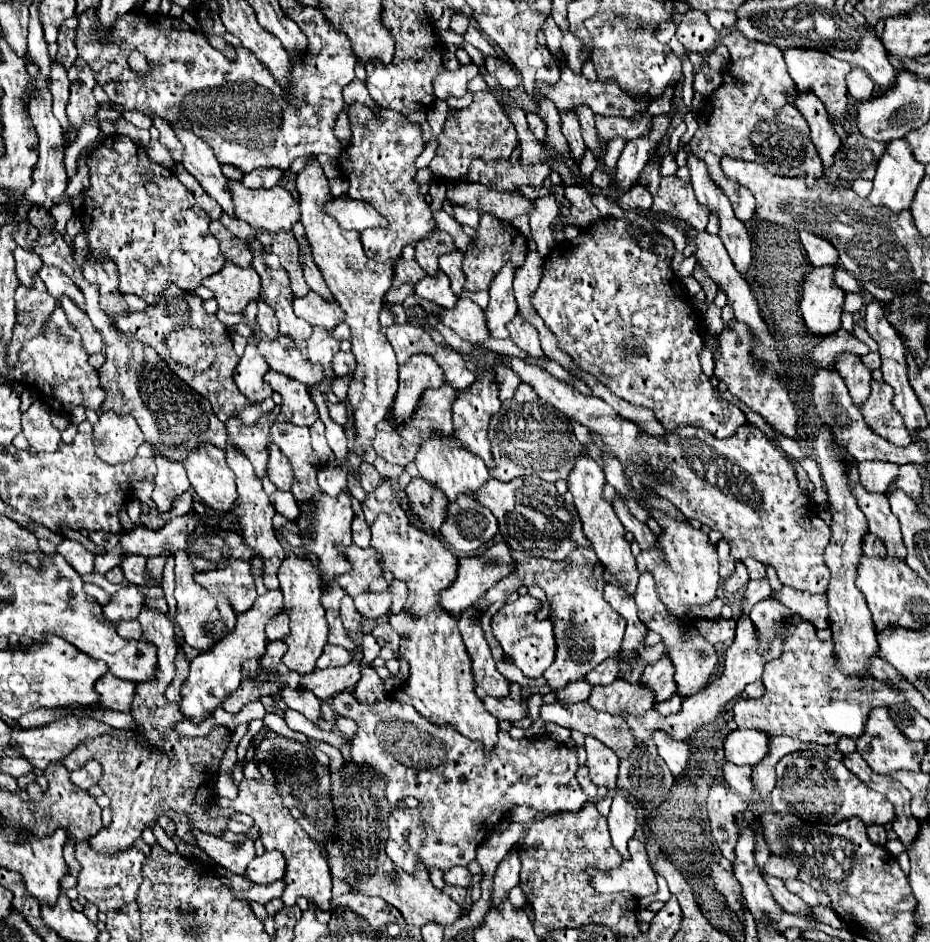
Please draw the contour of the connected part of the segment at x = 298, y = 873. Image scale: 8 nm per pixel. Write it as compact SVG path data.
M256 761L256 767L262 775L262 781L242 781L238 785L240 795L228 803L230 809L246 813L254 819L254 825L260 827L260 835L262 835L262 843L266 849L278 849L284 853L286 857L286 875L284 881L288 883L288 889L282 895L284 905L294 905L298 895L304 895L308 899L314 899L316 905L322 911L330 909L330 899L332 899L332 877L330 877L330 869L328 863L322 857L320 845L310 839L310 835L306 831L302 831L302 827L298 825L298 821L290 815L290 811L282 805L282 797L274 787L274 771L266 761Z

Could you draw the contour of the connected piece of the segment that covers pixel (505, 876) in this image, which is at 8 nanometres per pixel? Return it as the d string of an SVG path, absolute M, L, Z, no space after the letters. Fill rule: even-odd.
M510 849L508 855L500 861L500 865L496 869L496 875L494 875L496 897L500 897L500 893L508 893L514 885L518 885L518 875L520 875L518 851Z

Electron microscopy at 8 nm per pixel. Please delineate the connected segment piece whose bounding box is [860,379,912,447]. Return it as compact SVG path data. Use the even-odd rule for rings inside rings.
M870 381L870 395L860 407L860 413L866 425L892 445L908 447L912 443L900 413L892 407L892 387L888 383Z

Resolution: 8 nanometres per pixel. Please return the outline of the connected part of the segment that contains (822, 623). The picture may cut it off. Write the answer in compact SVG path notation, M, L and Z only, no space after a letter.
M782 587L772 597L780 601L784 607L792 609L792 613L798 613L802 619L810 621L816 629L830 629L830 613L826 595L810 595L810 593L796 591L792 587Z

